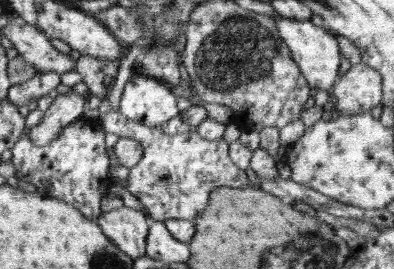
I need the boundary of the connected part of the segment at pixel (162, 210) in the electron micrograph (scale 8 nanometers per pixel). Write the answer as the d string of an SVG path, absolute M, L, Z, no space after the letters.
M107 99L98 109L97 123L105 131L117 130L115 134L119 137L136 139L143 147L141 160L130 169L126 188L143 203L143 213L149 220L193 220L207 208L209 196L215 188L249 186L245 171L231 161L229 144L225 139L205 140L195 129L181 134L167 134L160 126L147 126L125 117L119 109L111 109Z

